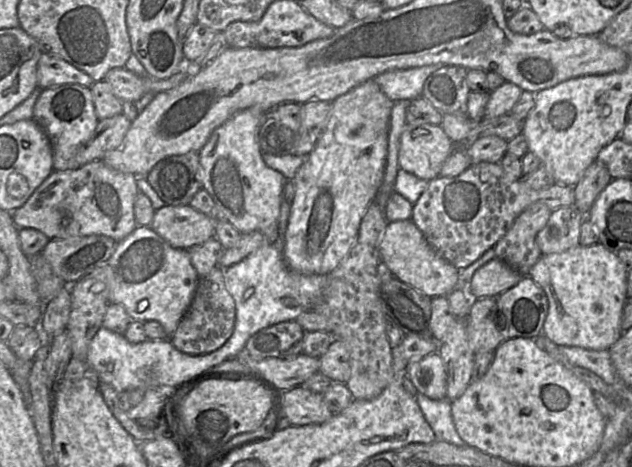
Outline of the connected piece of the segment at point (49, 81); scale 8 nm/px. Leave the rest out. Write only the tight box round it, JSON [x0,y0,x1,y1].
[37,54,93,90]

